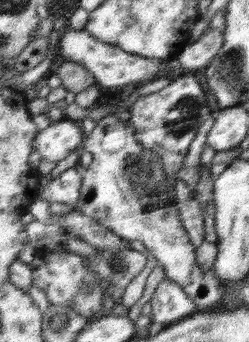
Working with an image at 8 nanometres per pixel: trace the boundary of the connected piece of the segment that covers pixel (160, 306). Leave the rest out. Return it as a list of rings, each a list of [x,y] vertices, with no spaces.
[[[168,277],[158,284],[149,301],[152,304],[151,322],[154,324],[168,326],[197,312],[194,300]]]

